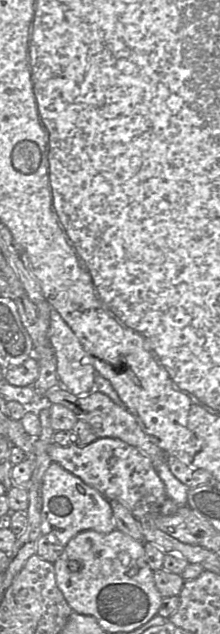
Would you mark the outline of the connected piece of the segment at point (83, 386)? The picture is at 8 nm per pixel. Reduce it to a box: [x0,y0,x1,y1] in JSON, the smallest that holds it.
[49,307,96,395]

